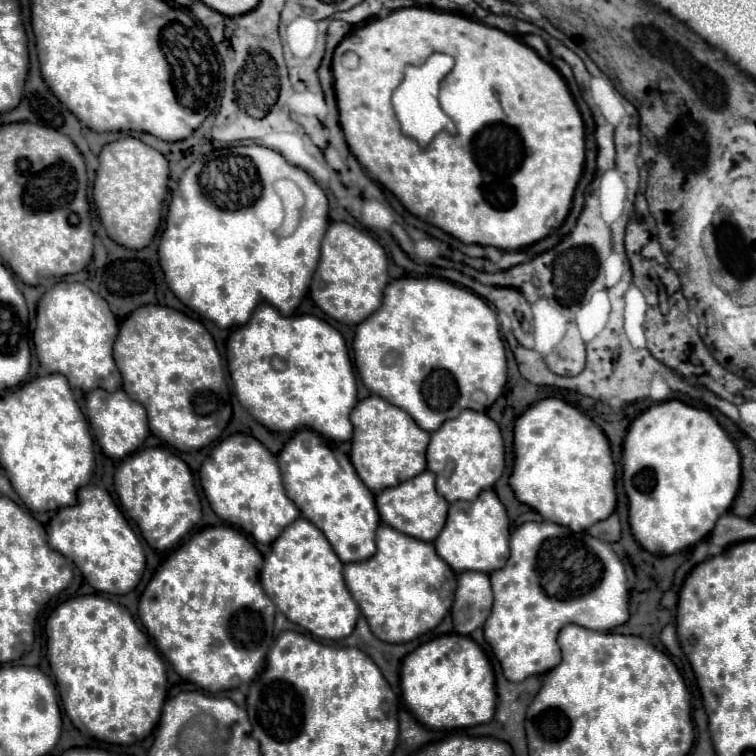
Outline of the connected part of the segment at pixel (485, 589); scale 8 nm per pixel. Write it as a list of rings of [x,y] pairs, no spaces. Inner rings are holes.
[[[464,571],[458,575],[458,587],[452,603],[454,631],[470,635],[482,627],[492,609],[492,589],[486,573]]]

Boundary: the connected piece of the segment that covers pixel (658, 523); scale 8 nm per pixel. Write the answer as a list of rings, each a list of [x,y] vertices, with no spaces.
[[[670,399],[650,405],[630,423],[622,451],[622,481],[628,495],[628,523],[634,539],[650,553],[672,555],[706,539],[716,519],[730,509],[740,489],[740,453],[712,413]]]

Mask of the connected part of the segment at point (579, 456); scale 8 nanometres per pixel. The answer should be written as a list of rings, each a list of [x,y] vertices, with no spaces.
[[[542,399],[530,405],[514,423],[514,467],[508,479],[514,497],[536,509],[546,521],[568,527],[572,531],[586,531],[594,523],[608,519],[616,507],[614,489],[614,461],[610,443],[602,429],[562,399]]]

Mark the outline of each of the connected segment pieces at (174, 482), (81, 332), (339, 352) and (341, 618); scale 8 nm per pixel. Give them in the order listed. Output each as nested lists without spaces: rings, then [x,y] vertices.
[[[148,447],[130,455],[116,469],[114,487],[124,513],[138,525],[146,543],[156,551],[178,547],[202,517],[200,499],[188,465],[162,447]]]
[[[62,281],[54,289],[46,291],[38,303],[36,329],[32,335],[38,361],[46,373],[64,375],[68,379],[70,387],[74,387],[74,389],[90,391],[92,387],[104,387],[106,391],[116,391],[120,387],[120,383],[122,383],[120,371],[112,357],[112,345],[114,345],[116,335],[118,335],[118,319],[112,315],[108,303],[82,283]]]
[[[262,303],[250,321],[230,335],[226,359],[240,405],[266,429],[291,433],[305,427],[330,441],[348,441],[352,437],[350,411],[356,405],[356,379],[342,335],[326,321],[314,315],[284,317],[268,303]]]
[[[298,517],[272,543],[272,551],[264,561],[262,587],[272,603],[296,625],[320,639],[339,640],[348,637],[358,619],[358,605],[344,585],[342,561],[336,559],[324,533]]]

